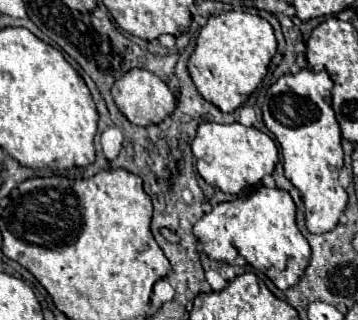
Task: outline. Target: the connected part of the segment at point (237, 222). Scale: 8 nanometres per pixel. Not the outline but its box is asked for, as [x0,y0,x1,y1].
[195,186,311,290]

